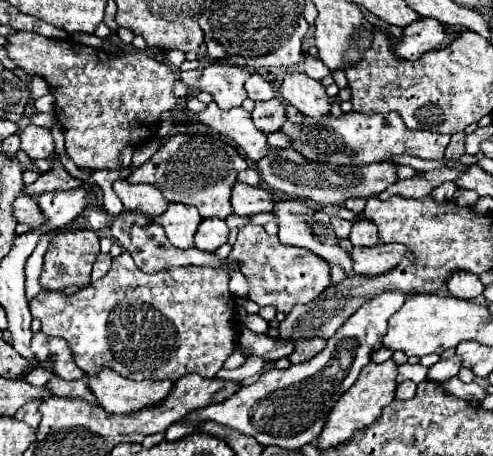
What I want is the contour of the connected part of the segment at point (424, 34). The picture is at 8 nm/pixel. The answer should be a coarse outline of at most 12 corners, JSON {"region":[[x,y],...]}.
{"region":[[436,19],[404,27],[394,45],[398,59],[420,59],[442,45],[446,33]]}

